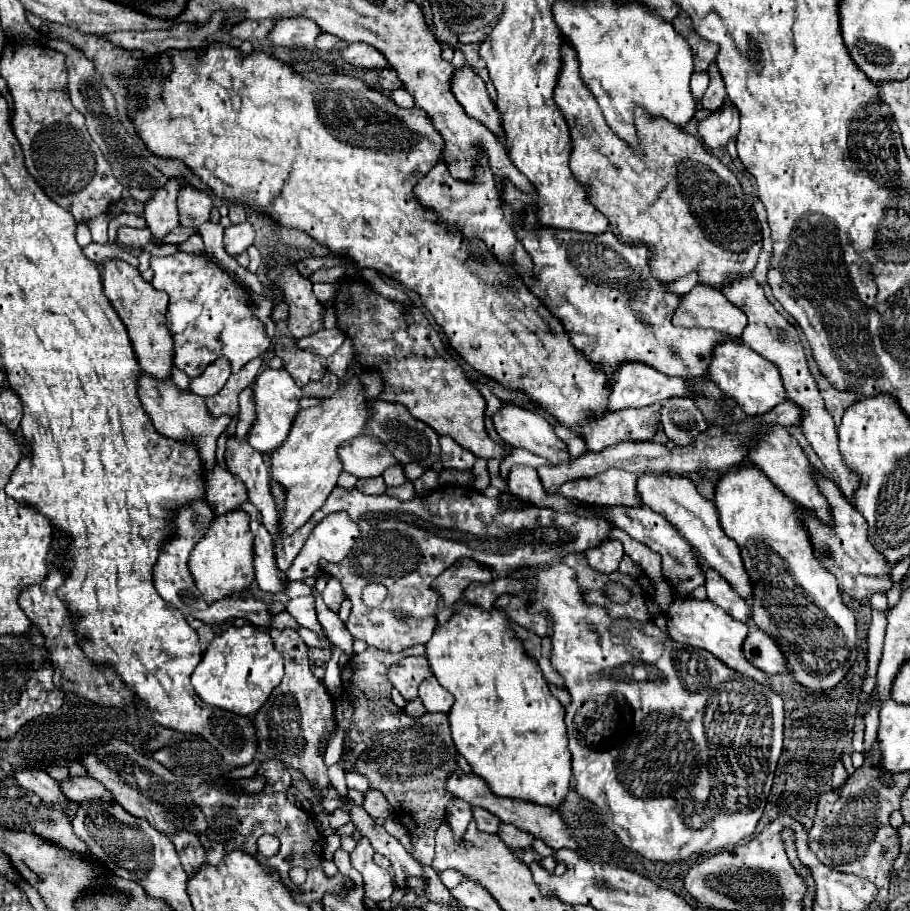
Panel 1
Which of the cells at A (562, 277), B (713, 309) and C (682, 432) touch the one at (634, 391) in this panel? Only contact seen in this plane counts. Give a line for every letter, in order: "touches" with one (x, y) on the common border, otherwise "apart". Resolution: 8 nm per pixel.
A: touches (651, 367)
B: apart
C: touches (679, 396)

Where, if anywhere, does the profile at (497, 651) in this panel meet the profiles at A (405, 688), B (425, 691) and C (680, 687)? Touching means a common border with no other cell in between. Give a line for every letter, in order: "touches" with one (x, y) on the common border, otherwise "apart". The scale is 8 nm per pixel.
A: touches (429, 665)
B: touches (446, 690)
C: touches (568, 745)

